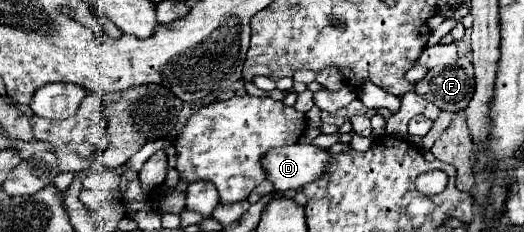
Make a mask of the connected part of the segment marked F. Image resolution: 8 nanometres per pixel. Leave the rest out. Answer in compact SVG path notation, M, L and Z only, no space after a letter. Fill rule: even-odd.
M458 58L454 66L438 66L432 68L424 80L416 84L416 94L426 98L428 102L436 104L440 110L460 112L468 106L472 94L474 94L474 68L468 58Z

